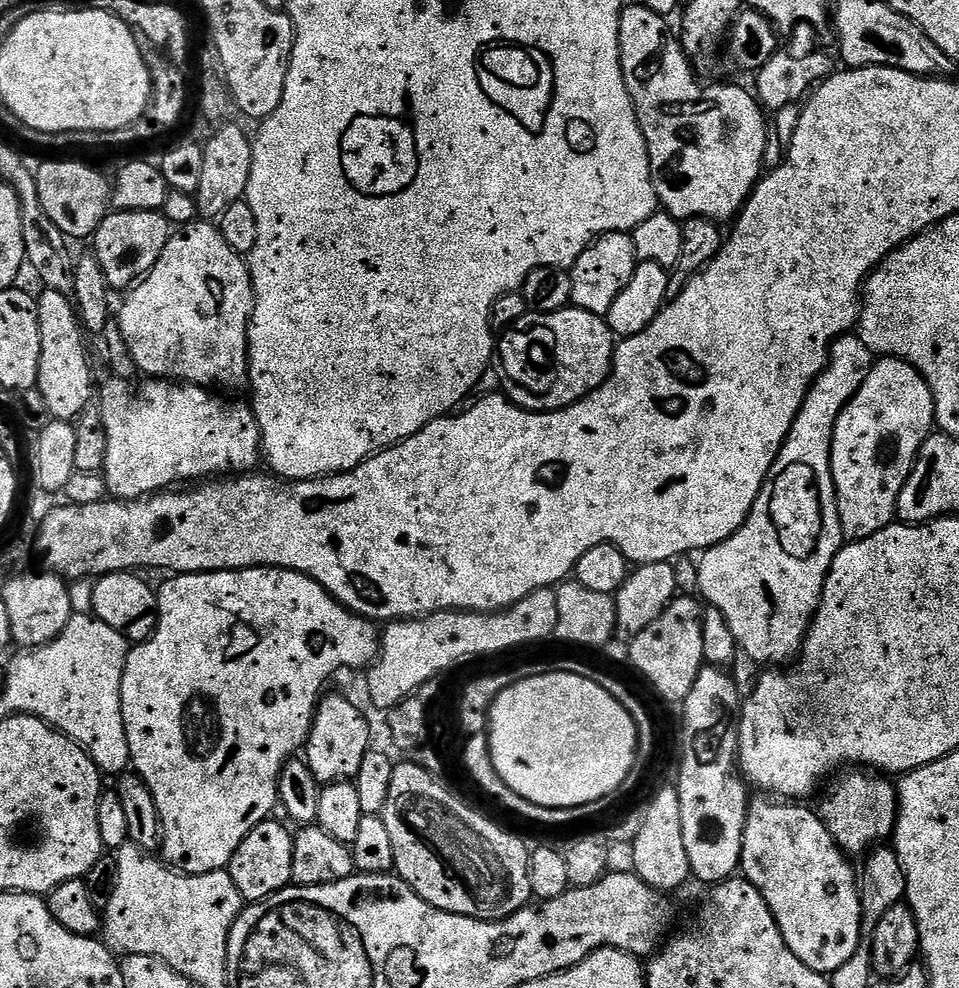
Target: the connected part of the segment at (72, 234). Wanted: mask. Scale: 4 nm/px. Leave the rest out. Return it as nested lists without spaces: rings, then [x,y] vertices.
[[[60,159],[64,160],[48,160],[41,168],[35,169],[42,210],[46,210],[50,222],[54,222],[54,226],[73,241],[95,237],[98,226],[110,212],[109,177],[107,180],[98,169],[88,164],[79,164],[76,161],[79,159]]]

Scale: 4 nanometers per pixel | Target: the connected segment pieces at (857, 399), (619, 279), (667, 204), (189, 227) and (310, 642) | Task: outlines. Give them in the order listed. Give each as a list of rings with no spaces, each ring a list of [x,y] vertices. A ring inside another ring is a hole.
[[[877,359],[858,394],[854,394],[852,401],[842,410],[832,435],[832,477],[845,541],[870,538],[897,519],[896,503],[900,491],[916,465],[920,447],[933,435],[935,424],[934,398],[922,373],[905,360]]]
[[[608,232],[599,236],[575,260],[570,269],[572,304],[595,316],[607,317],[610,306],[614,306],[614,301],[618,299],[618,294],[622,294],[630,278],[634,278],[637,263],[635,242],[629,233]]]
[[[629,3],[624,11],[620,14],[620,65],[622,66],[622,74],[626,82],[626,90],[632,99],[632,105],[636,111],[638,122],[642,126],[642,134],[646,138],[646,146],[648,147],[648,157],[650,158],[650,170],[652,171],[652,181],[654,182],[654,190],[656,191],[656,199],[659,207],[676,220],[683,222],[692,220],[695,216],[701,216],[707,220],[715,220],[717,222],[731,221],[733,217],[739,213],[744,207],[749,196],[752,195],[753,188],[756,187],[761,179],[762,171],[760,167],[764,164],[764,151],[768,148],[768,136],[770,140],[770,124],[764,121],[766,117],[765,109],[759,100],[751,91],[748,92],[744,88],[739,88],[736,84],[704,84],[700,85],[700,80],[696,77],[696,72],[692,69],[693,61],[684,52],[684,45],[674,33],[668,29],[669,21],[663,16],[659,16],[654,10],[645,8],[643,3]]]
[[[193,222],[173,231],[157,264],[128,294],[118,317],[120,333],[137,369],[145,377],[211,386],[216,390],[247,381],[248,324],[252,321],[252,307],[256,305],[252,275],[247,259],[230,250],[215,223]]]
[[[241,568],[234,572],[189,572],[187,574],[176,574],[168,579],[172,580],[166,581],[164,585],[159,585],[158,588],[158,619],[156,621],[156,631],[153,632],[147,640],[141,640],[135,646],[129,647],[128,649],[126,666],[122,674],[122,718],[126,726],[126,738],[130,742],[130,754],[132,755],[131,767],[134,769],[135,775],[140,776],[146,782],[146,786],[158,806],[160,831],[162,833],[162,859],[169,868],[182,872],[185,876],[197,876],[198,874],[225,871],[230,861],[234,858],[238,846],[242,846],[242,842],[250,834],[250,830],[254,830],[262,821],[269,819],[271,808],[277,802],[280,795],[280,791],[278,790],[280,772],[283,770],[284,765],[293,759],[308,743],[308,735],[312,729],[312,718],[316,715],[317,703],[325,691],[324,683],[326,683],[339,668],[367,669],[380,655],[381,633],[373,621],[366,620],[354,612],[349,612],[344,605],[339,604],[319,582],[311,580],[308,576],[303,576],[300,572],[290,572],[287,568]]]

